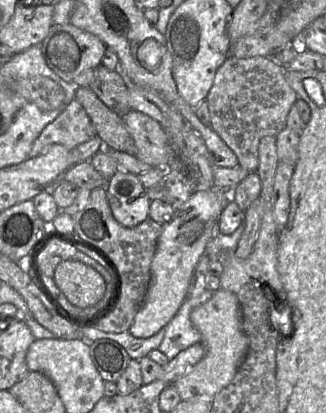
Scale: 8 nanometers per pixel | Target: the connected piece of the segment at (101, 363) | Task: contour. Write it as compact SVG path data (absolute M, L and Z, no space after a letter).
M111 339L92 342L90 355L104 381L117 382L131 361L125 348Z

